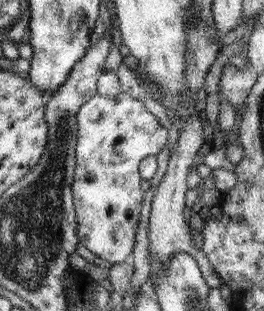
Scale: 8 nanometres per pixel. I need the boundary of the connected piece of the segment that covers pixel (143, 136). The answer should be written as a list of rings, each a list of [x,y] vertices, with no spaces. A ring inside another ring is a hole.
[[[118,92],[114,97],[95,94],[78,112],[78,139],[76,145],[76,164],[74,171],[74,209],[77,214],[78,237],[80,243],[97,257],[119,264],[133,251],[133,241],[139,223],[139,211],[145,191],[141,189],[140,167],[146,157],[156,156],[167,141],[171,141],[171,129],[163,125],[163,117],[156,117],[148,111],[143,101]]]

